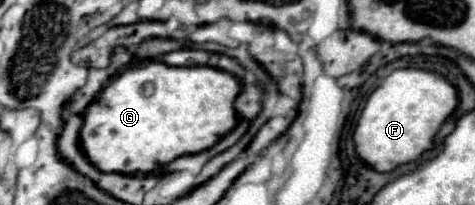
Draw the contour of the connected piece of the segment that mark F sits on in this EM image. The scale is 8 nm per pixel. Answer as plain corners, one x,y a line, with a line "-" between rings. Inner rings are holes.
419,68
393,70
369,96
353,140
357,154
377,172
391,172
433,150
435,134
457,106
457,90
441,74

